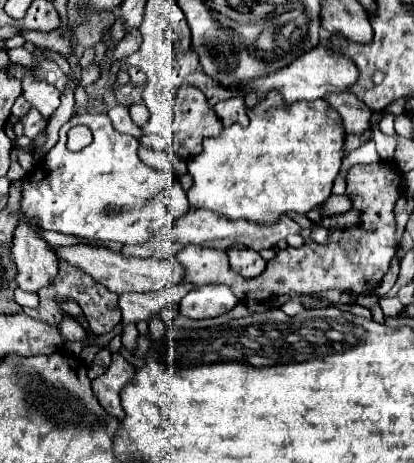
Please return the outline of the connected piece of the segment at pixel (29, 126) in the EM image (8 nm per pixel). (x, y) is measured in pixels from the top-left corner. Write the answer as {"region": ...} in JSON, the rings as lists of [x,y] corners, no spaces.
{"region":[[[31,108],[31,110],[21,118],[21,122],[23,122],[23,132],[25,132],[25,136],[29,136],[29,138],[35,138],[35,136],[45,128],[45,118],[43,118],[35,108]]]}

